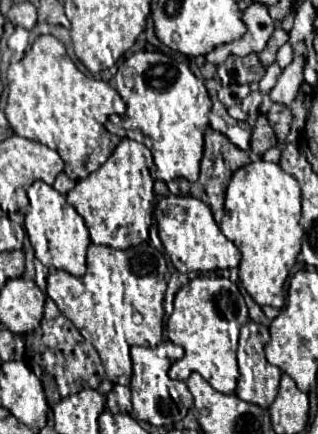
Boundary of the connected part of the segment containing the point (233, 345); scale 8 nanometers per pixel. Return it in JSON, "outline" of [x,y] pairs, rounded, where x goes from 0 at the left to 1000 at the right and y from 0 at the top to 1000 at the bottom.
{"outline":[[[619,636],[588,650],[550,677],[550,714],[525,737],[525,779],[582,806],[582,820],[544,834],[531,866],[544,876],[588,876],[601,857],[626,857],[676,899],[733,908],[752,871],[742,809],[755,756],[777,737],[764,677],[720,641]]]}

